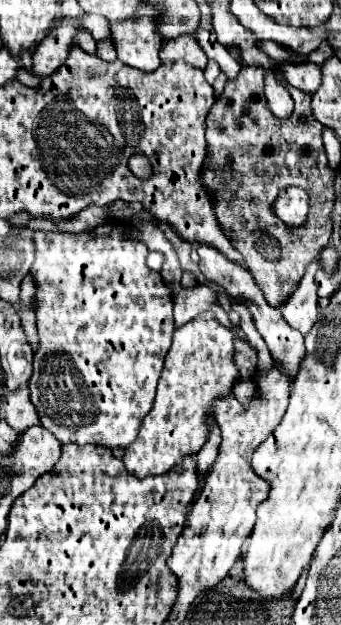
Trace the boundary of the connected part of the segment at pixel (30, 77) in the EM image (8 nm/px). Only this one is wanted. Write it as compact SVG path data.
M22 67L22 69L18 69L18 73L16 73L16 79L22 83L22 85L34 88L39 87L40 78L33 73L33 69L28 67Z

